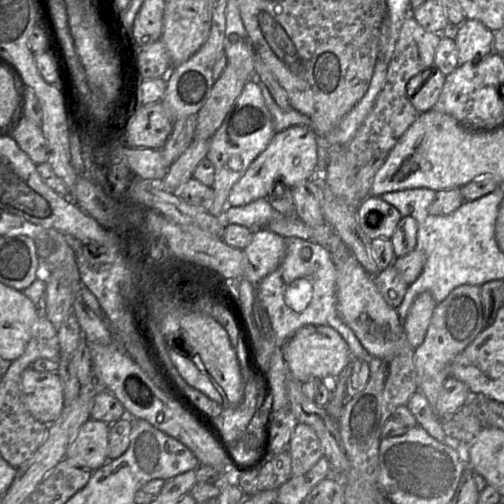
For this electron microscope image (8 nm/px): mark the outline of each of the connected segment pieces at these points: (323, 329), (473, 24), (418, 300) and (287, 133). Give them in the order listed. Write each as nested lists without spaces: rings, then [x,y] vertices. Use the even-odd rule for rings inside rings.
[[[322,325],[301,327],[280,349],[289,375],[303,384],[312,378],[334,380],[353,358],[347,342],[339,332]]]
[[[466,19],[458,28],[455,39],[458,63],[477,62],[493,53],[494,32],[478,20]]]
[[[429,291],[418,294],[403,321],[410,345],[418,347],[424,340],[433,312],[438,303]]]
[[[291,126],[275,133],[266,149],[249,165],[245,174],[233,185],[227,204],[244,206],[257,199],[267,198],[273,184],[283,181],[289,187],[313,179],[318,168],[318,134],[306,126]]]

